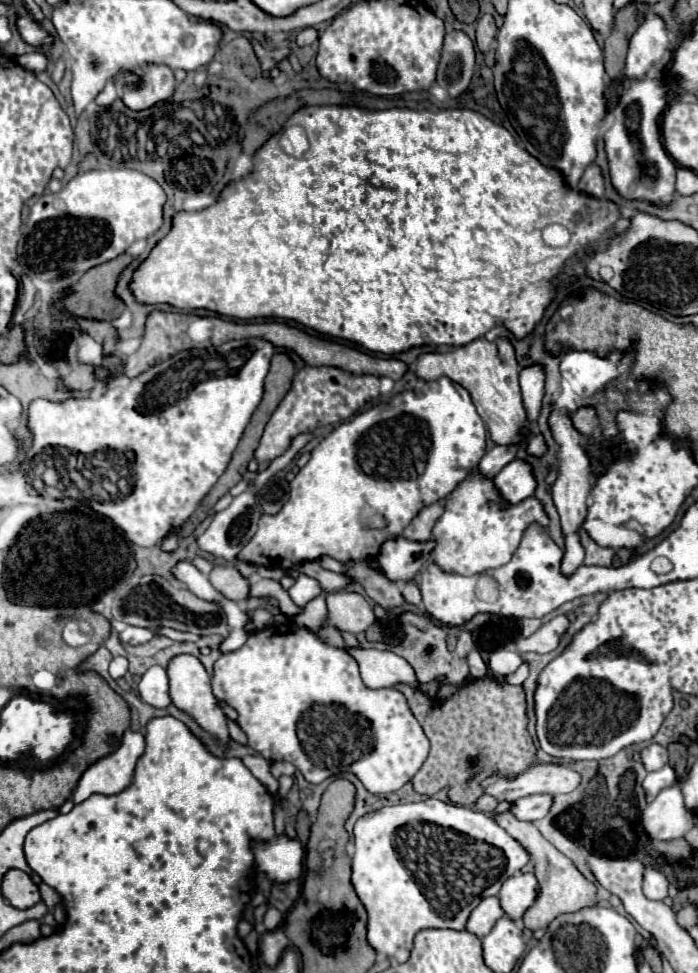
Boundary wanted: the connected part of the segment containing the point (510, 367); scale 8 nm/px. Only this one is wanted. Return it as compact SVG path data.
M477 338L465 346L449 352L425 352L417 358L417 376L423 380L433 380L447 376L453 382L469 390L477 414L485 420L487 430L495 444L519 442L519 430L527 424L525 408L521 404L519 392L519 362L515 358L515 348L509 338L497 338L489 342L487 338Z

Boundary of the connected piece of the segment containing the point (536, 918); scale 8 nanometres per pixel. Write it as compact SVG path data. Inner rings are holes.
M509 810L507 812L495 812L493 820L505 828L517 842L521 842L525 846L525 850L531 854L533 862L535 862L535 878L539 882L539 894L533 902L533 906L525 912L523 922L529 930L539 930L539 928L547 928L547 924L557 916L557 914L565 914L565 912L577 912L585 906L593 906L595 904L595 890L597 886L593 882L589 882L575 866L569 858L565 858L559 850L555 850L541 834L539 830L531 824L531 822L521 822L519 818L515 818Z

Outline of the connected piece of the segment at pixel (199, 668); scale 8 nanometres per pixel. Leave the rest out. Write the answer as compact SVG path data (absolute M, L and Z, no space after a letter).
M181 654L171 660L167 674L169 674L169 694L171 694L173 704L185 714L189 714L205 732L215 736L219 744L227 744L231 740L229 730L227 730L227 718L221 712L215 696L211 694L211 676L205 672L203 664L195 656Z

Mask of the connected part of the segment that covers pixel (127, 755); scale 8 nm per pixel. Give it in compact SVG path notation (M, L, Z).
M133 730L123 734L123 742L117 752L101 758L85 770L75 792L73 802L79 804L93 794L113 796L125 790L133 782L133 770L141 754L145 752L145 736Z

